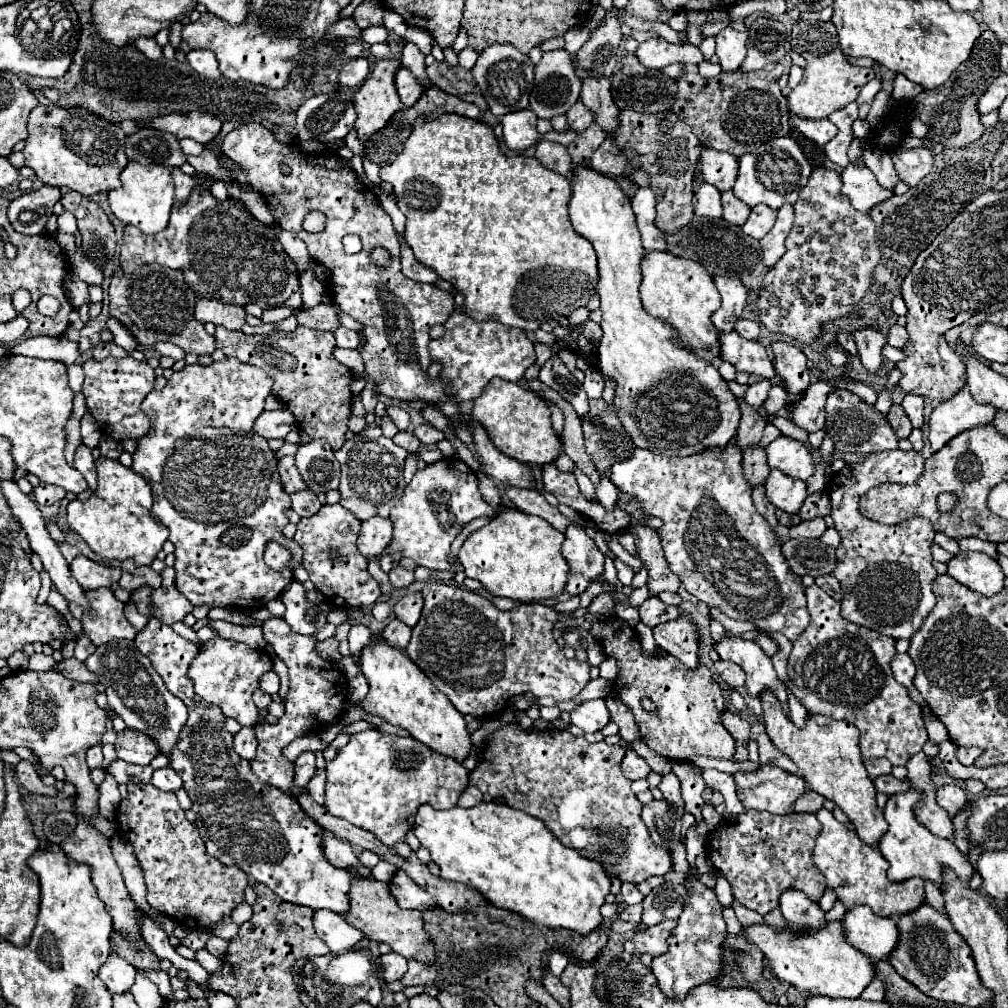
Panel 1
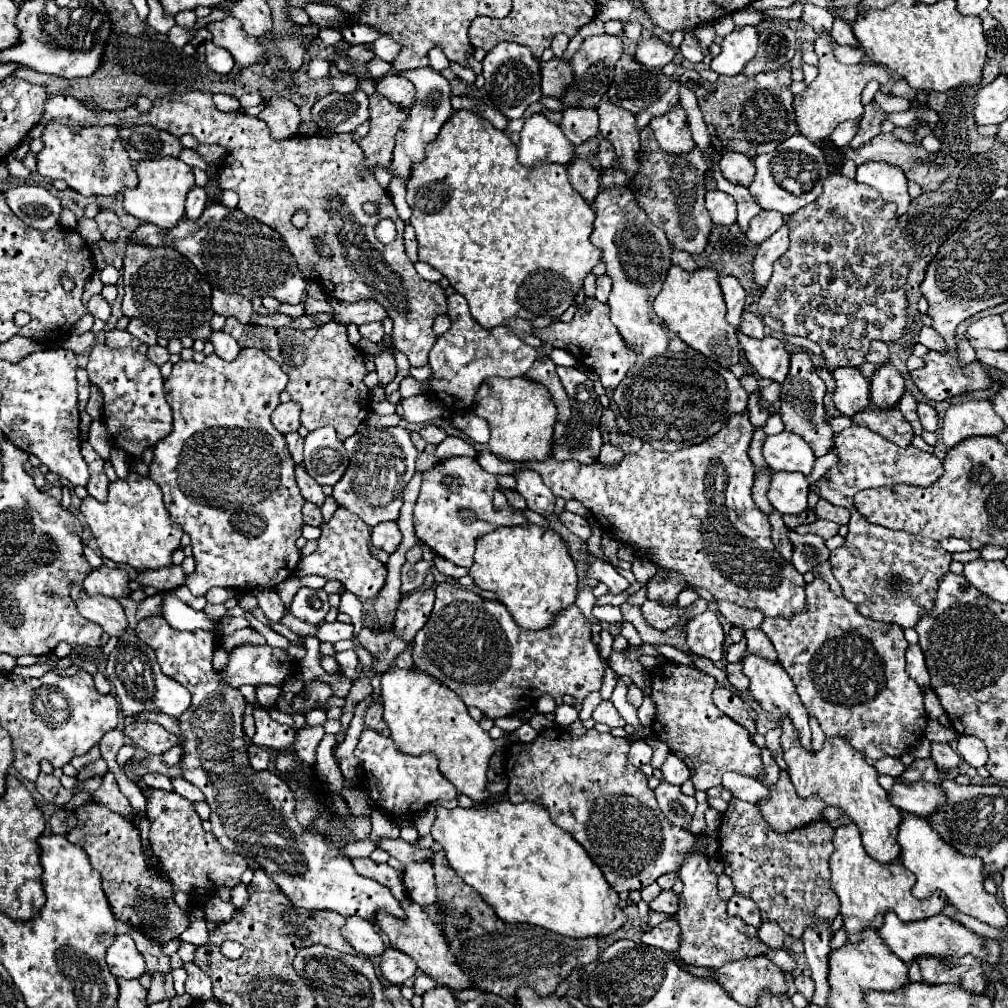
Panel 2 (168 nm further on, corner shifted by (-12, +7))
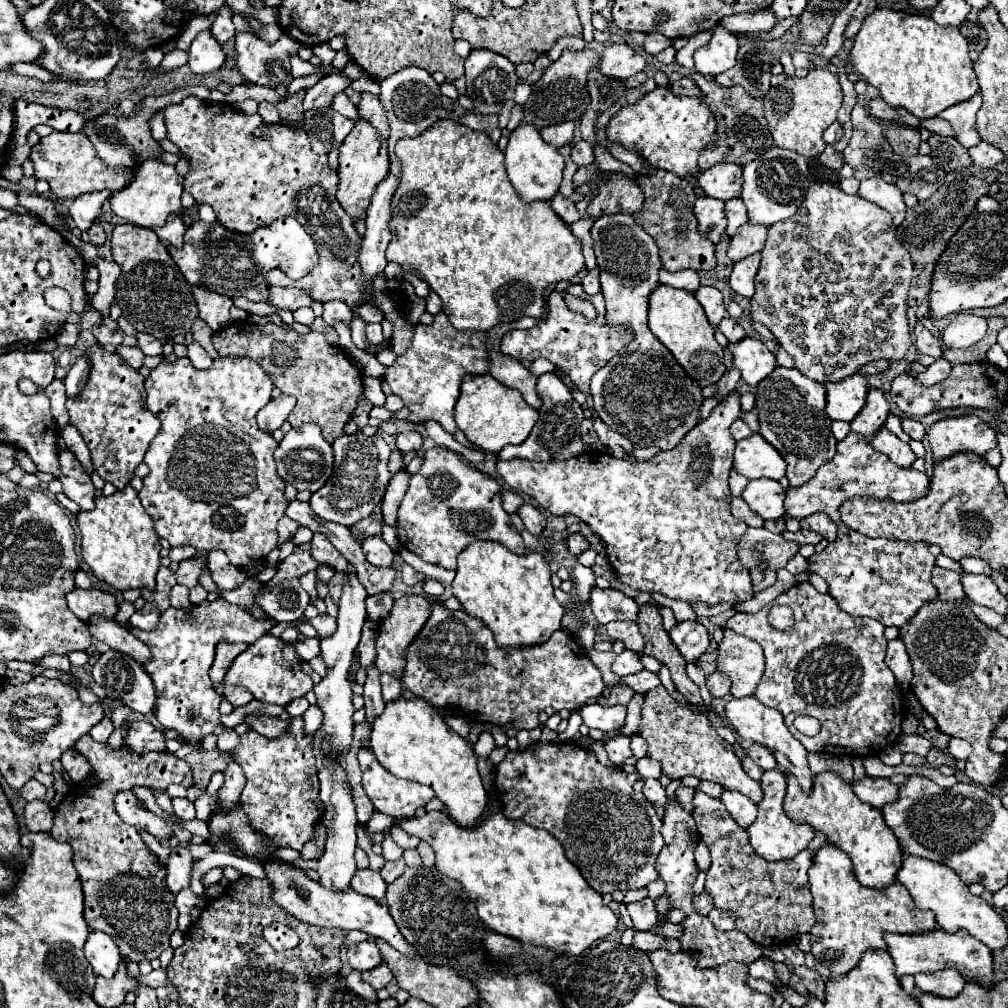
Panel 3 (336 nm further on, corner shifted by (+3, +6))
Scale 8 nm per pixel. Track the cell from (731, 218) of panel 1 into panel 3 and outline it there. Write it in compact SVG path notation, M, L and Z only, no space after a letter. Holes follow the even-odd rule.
M739 198L739 200L729 200L729 202L725 202L725 216L727 216L727 220L729 220L725 232L727 232L729 236L733 236L735 230L747 222L745 204L741 204L741 198Z

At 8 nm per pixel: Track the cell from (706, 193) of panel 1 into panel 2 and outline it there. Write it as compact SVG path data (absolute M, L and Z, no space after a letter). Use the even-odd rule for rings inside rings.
M708 191L706 193L706 209L714 223L732 225L736 223L736 201L724 191Z

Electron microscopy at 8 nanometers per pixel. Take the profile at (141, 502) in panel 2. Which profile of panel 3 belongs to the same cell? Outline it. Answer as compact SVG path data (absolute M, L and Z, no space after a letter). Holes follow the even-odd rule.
M127 486L123 490L117 490L113 496L97 496L95 498L95 510L91 512L79 512L77 514L77 526L81 532L81 556L85 564L91 568L91 572L113 586L115 590L131 590L131 588L147 588L153 592L155 588L155 574L159 570L159 536L153 532L153 518L145 512L145 508L139 502L137 492Z

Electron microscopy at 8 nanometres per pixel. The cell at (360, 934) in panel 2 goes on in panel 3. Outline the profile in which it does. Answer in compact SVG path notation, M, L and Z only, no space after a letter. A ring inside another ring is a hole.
M373 940L351 946L347 950L347 960L349 960L351 968L357 968L357 970L373 970L383 962L381 952Z

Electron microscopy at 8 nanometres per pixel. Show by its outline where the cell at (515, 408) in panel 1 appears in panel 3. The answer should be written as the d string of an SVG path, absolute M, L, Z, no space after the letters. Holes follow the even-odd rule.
M467 374L461 382L461 396L455 404L457 428L467 440L479 446L483 452L497 454L509 444L523 444L537 422L537 410L531 408L519 390L497 382L489 374Z

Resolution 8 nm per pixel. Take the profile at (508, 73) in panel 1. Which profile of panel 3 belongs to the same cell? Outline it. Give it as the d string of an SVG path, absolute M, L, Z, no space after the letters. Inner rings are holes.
M473 50L465 60L467 96L479 114L499 114L505 100L513 98L517 86L515 66L491 50Z

